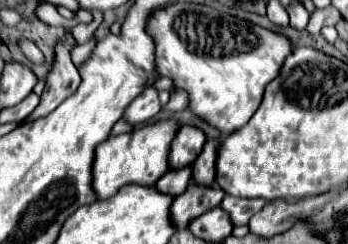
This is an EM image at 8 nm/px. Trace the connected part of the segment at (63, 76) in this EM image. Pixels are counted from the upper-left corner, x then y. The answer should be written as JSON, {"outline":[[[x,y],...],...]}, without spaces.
{"outline":[[[66,31],[66,35],[54,47],[54,63],[46,77],[48,89],[44,89],[44,93],[40,97],[40,105],[20,125],[40,118],[40,115],[48,115],[66,97],[70,97],[78,89],[80,75],[78,75],[78,69],[70,61],[70,51],[74,45],[76,45],[76,39]]]}

